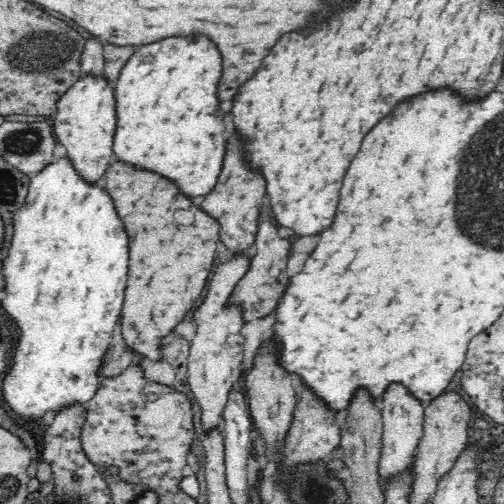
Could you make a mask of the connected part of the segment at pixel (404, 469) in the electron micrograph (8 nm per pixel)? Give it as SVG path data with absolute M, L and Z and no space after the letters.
M398 384L390 386L380 405L383 420L383 445L378 478L380 486L386 494L387 488L397 483L402 475L412 472L417 448L420 439L424 436L425 407Z

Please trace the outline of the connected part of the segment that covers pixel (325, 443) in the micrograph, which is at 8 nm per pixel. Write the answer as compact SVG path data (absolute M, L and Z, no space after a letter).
M306 387L301 388L301 392L297 394L297 397L297 411L295 412L293 428L290 429L291 433L287 438L285 448L285 460L287 460L287 464L296 462L296 460L326 457L332 448L336 448L339 445L341 439L337 419L332 411L322 406L322 403L318 404L318 399L310 396L310 391L306 390Z

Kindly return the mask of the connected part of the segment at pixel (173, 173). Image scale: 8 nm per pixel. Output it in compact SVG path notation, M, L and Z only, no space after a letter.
M164 40L136 50L121 68L113 90L116 132L114 156L118 162L160 174L170 180L184 196L198 198L214 190L226 153L224 147L224 119L220 117L216 86L220 78L220 56L208 40Z

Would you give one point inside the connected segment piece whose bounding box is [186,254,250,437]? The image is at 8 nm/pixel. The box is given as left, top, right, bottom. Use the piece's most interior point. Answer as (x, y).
(212, 372)

